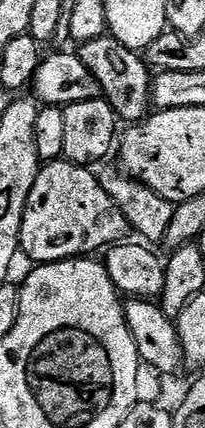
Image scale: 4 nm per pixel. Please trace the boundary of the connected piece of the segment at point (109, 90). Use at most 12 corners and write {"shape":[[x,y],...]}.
{"shape":[[107,36],[76,53],[123,123],[147,117],[152,70]]}

